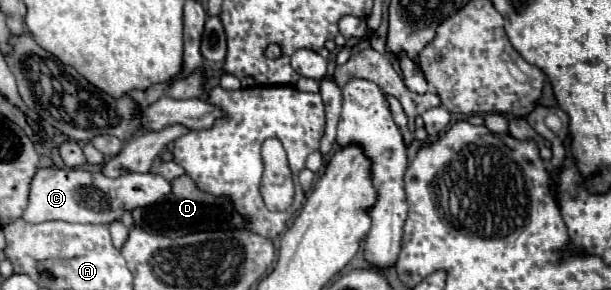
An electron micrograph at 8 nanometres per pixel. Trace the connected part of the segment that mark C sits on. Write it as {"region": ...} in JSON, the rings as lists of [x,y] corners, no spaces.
{"region":[[[37,169],[31,191],[29,203],[23,213],[23,219],[29,223],[43,223],[43,221],[69,221],[69,223],[111,223],[121,219],[127,209],[151,205],[157,199],[165,197],[171,191],[169,181],[159,175],[151,173],[125,173],[117,179],[105,177],[101,171],[85,171],[85,169]]]}

